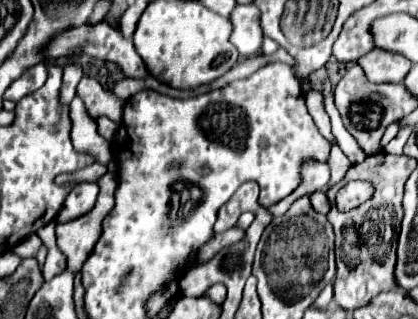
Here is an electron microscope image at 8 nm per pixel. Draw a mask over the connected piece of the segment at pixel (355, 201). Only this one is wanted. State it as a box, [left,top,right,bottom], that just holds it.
[335,181,373,211]

